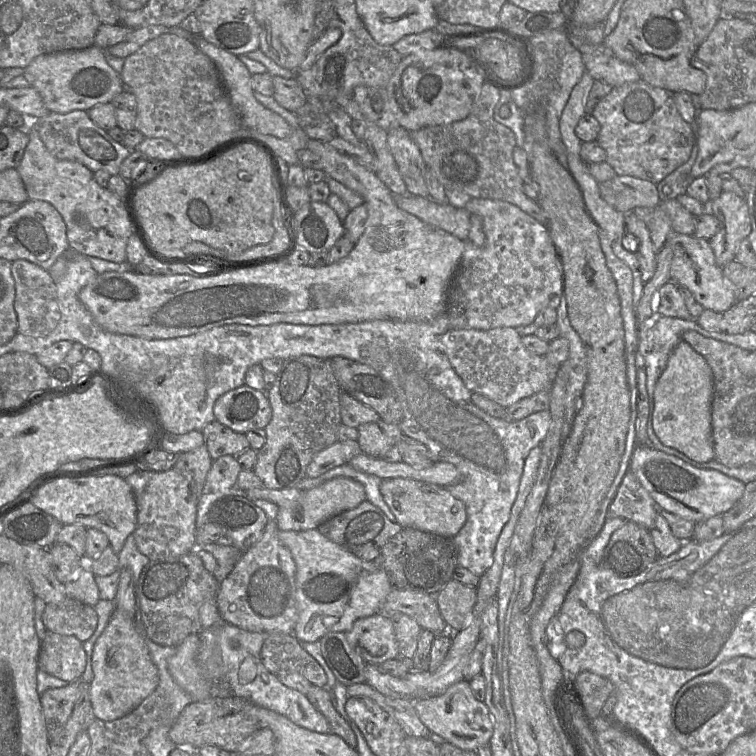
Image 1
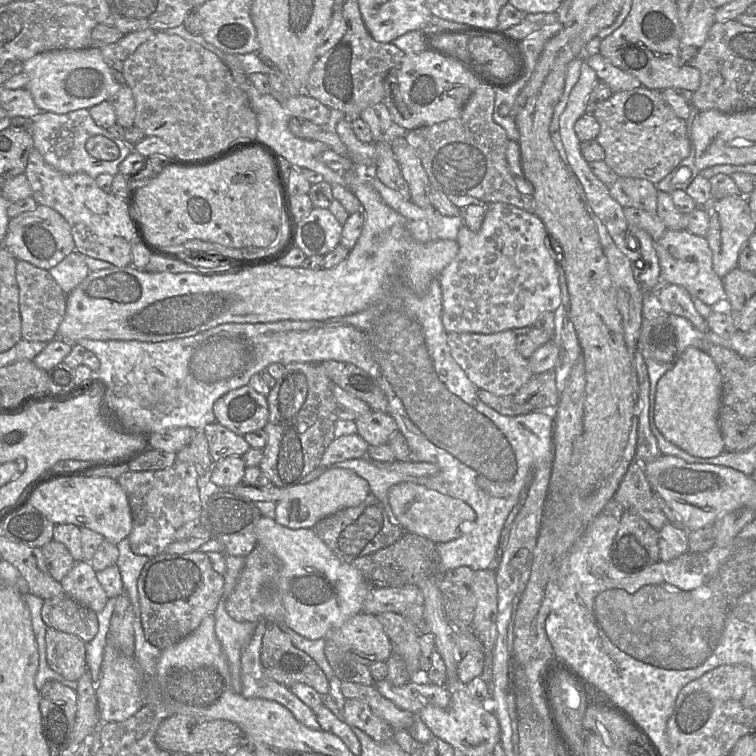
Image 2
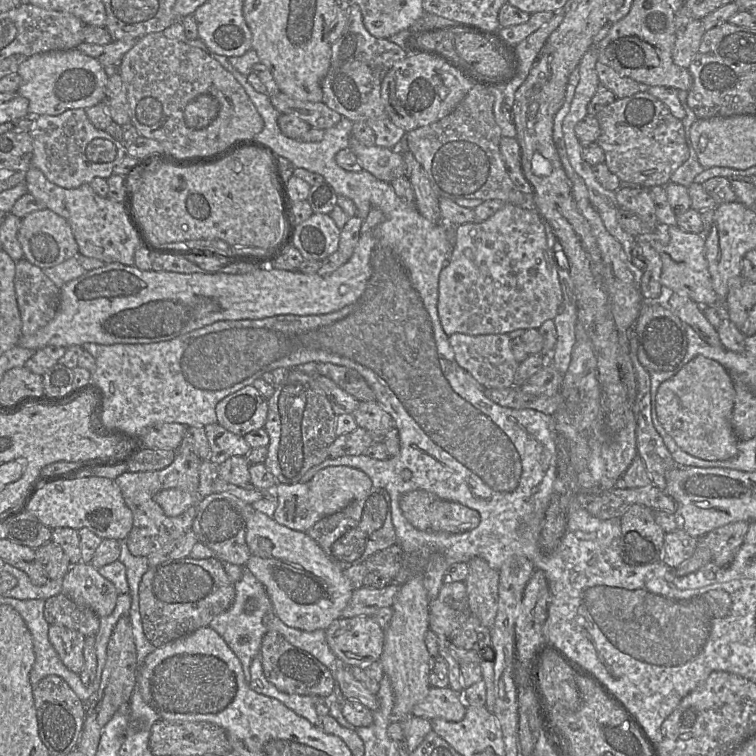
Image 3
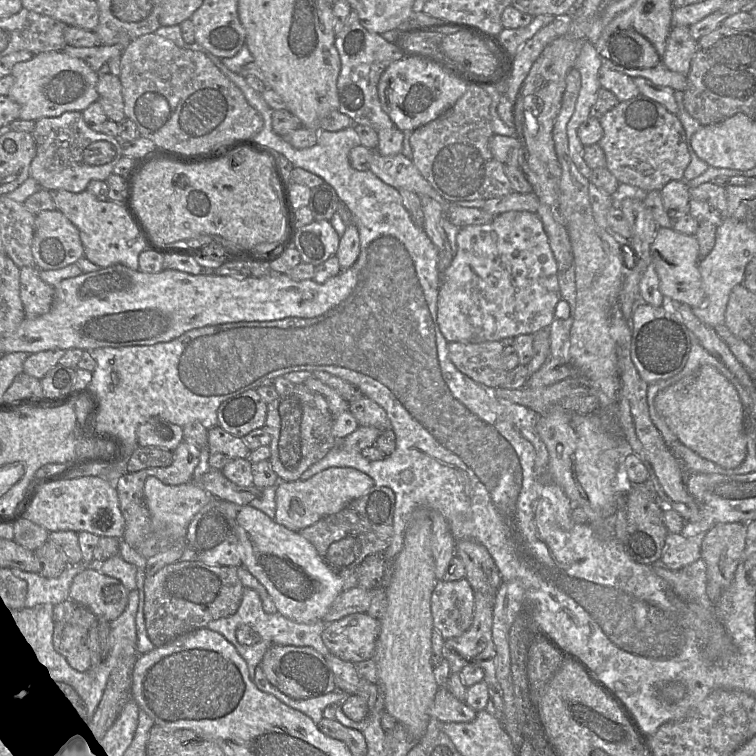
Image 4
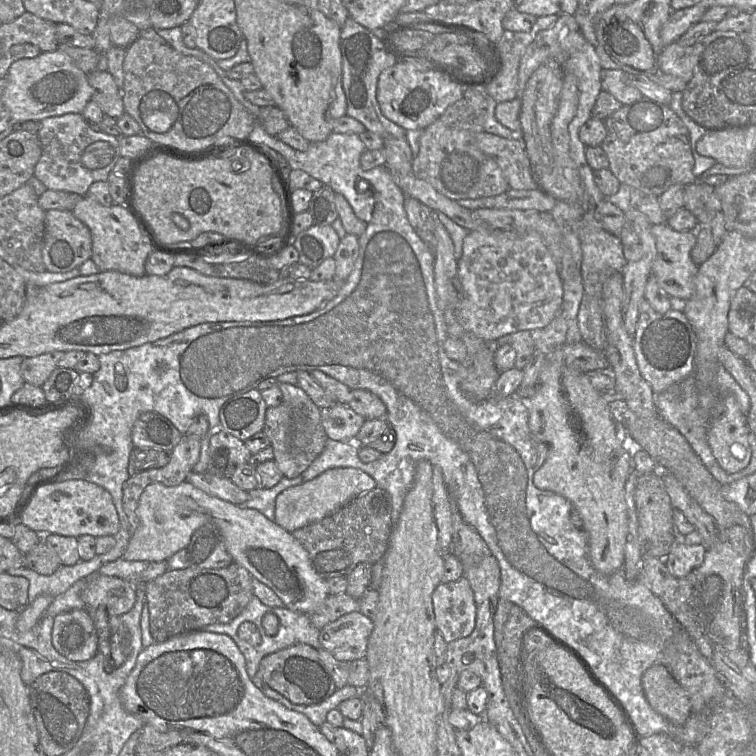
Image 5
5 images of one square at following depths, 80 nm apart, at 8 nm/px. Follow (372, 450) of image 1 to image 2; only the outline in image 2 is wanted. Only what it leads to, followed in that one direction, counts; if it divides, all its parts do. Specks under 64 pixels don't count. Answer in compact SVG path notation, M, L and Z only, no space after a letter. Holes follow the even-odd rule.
M373 410L359 417L355 423L357 434L370 446L386 444L398 430L397 424L390 414Z

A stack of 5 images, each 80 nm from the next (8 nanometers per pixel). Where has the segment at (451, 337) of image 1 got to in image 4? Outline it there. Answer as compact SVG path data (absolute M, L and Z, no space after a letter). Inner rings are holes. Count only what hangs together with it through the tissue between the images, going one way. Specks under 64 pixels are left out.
M451 341L448 353L451 361L463 373L486 388L498 388L508 371L502 361L501 341Z

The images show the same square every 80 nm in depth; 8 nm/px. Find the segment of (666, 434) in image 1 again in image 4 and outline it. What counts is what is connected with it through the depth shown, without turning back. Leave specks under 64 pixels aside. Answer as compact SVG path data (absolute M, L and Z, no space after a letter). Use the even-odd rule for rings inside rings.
M702 366L692 379L674 384L655 398L656 409L680 443L723 468L742 464L747 455L746 412L736 387L714 366Z

